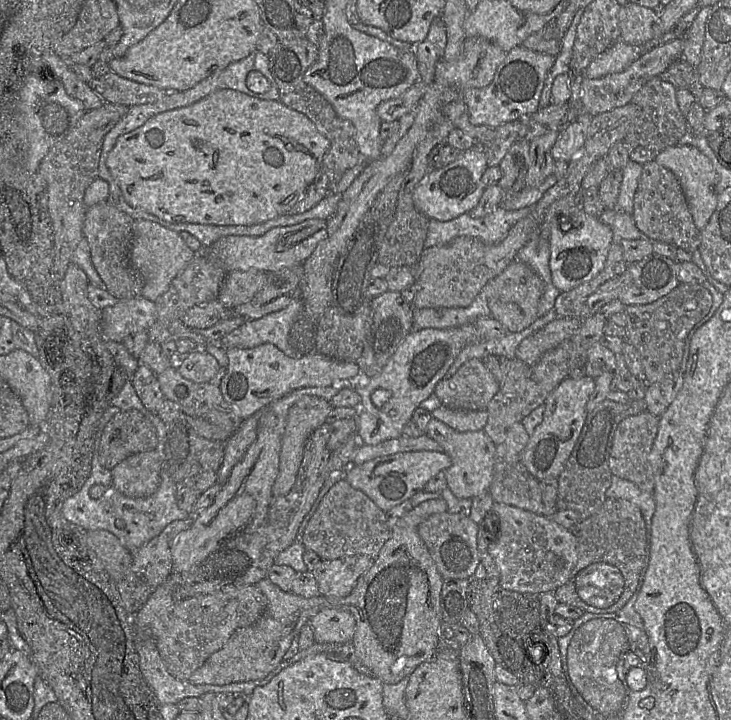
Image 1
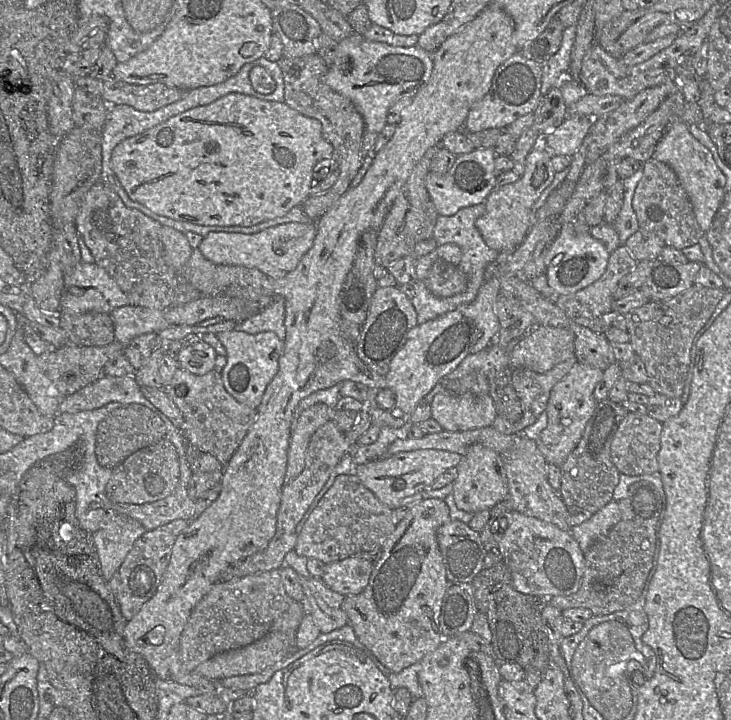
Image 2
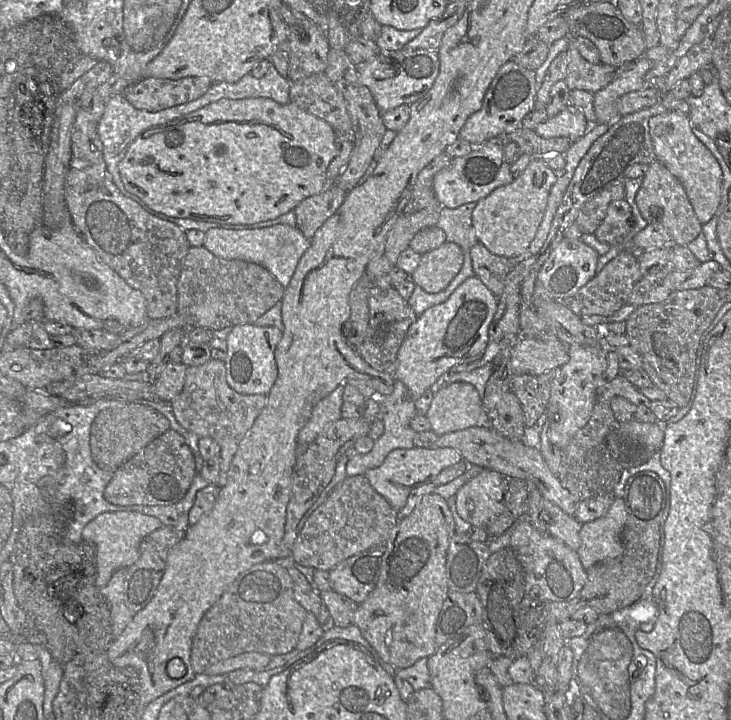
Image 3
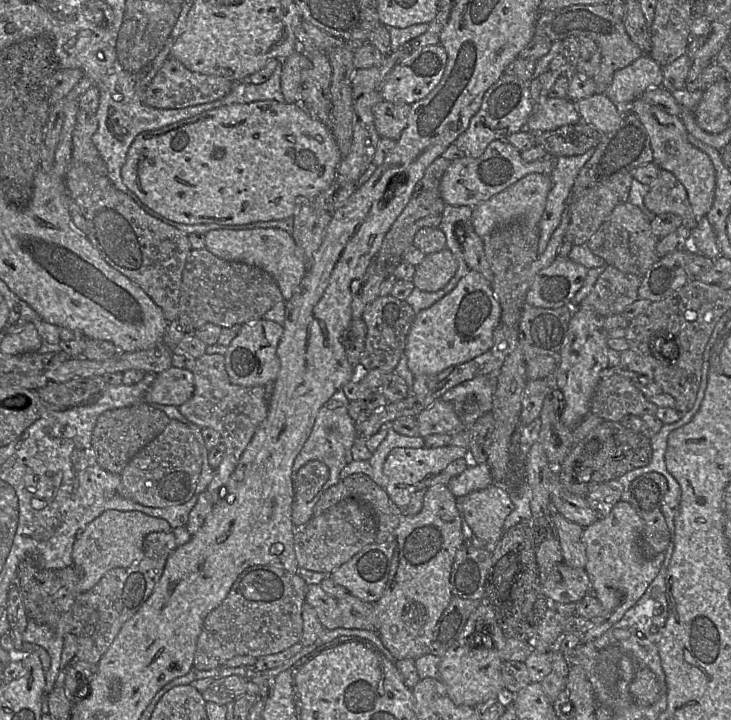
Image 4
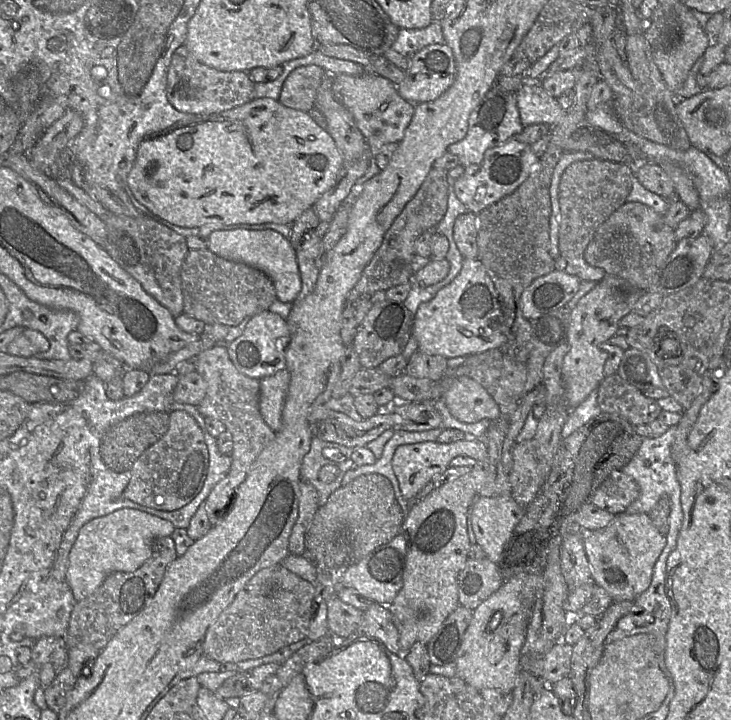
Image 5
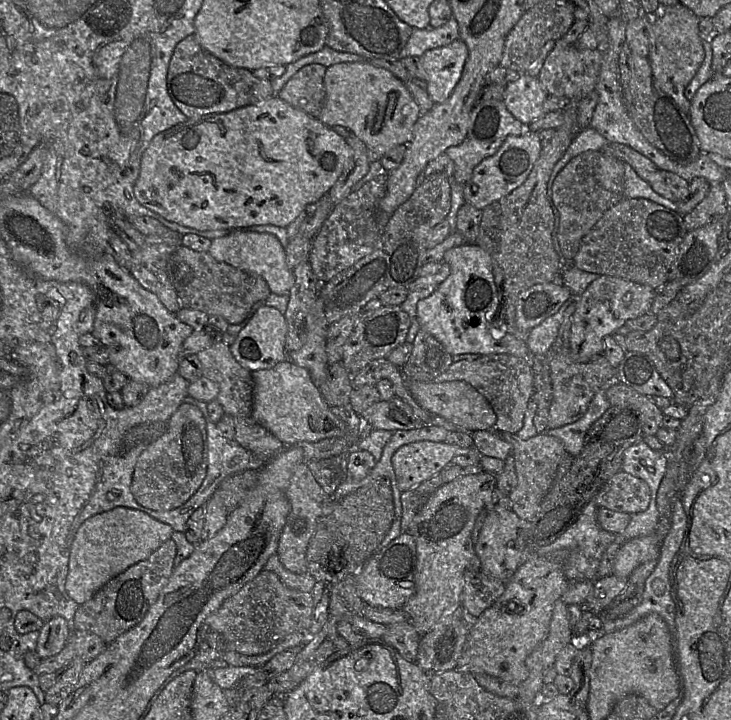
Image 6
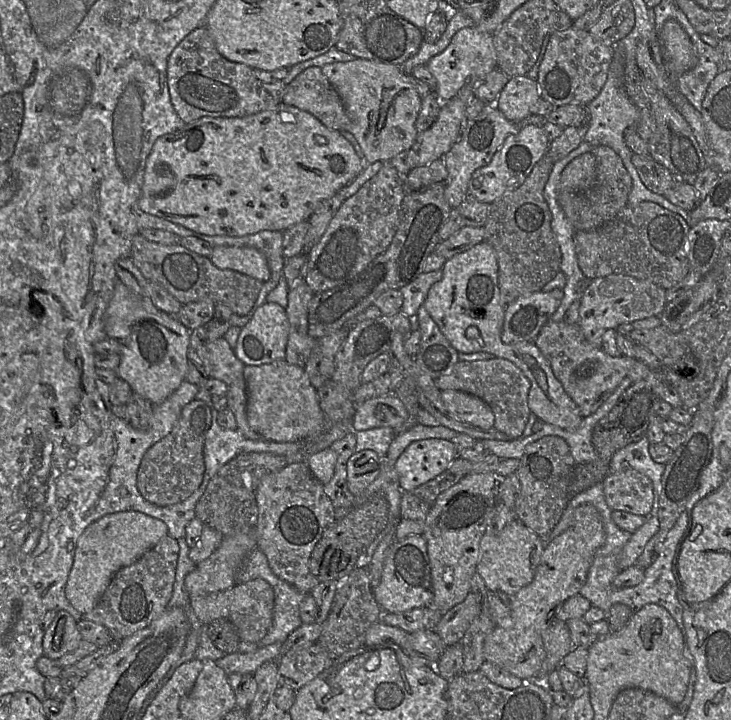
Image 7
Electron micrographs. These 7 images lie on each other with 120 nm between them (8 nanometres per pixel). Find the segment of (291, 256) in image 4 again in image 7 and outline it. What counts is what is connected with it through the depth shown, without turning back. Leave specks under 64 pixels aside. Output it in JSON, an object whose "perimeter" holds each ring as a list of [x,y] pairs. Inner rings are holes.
{"perimeter":[[[215,246],[210,259],[220,269],[235,270],[262,282],[271,276],[265,255],[253,247]]]}

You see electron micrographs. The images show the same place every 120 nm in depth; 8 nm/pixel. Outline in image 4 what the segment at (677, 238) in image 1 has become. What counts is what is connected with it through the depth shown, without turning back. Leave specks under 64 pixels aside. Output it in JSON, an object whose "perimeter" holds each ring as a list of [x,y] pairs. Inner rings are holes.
{"perimeter":[[[660,169],[658,177],[649,185],[644,197],[646,208],[656,215],[673,213],[682,219],[682,225],[696,228],[698,219],[692,211],[683,184],[669,171]]]}

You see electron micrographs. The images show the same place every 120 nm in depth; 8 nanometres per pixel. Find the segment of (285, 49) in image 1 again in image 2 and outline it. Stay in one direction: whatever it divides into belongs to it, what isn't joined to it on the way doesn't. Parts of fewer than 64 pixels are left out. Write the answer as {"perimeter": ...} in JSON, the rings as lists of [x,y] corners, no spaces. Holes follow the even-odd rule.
{"perimeter":[[[317,53],[297,58],[282,56],[277,63],[283,74],[285,103],[302,115],[321,122],[323,136],[332,144],[334,148],[332,158],[339,168],[339,177],[329,190],[318,195],[310,195],[302,203],[304,213],[314,222],[323,216],[350,188],[352,180],[361,168],[363,164],[361,147],[365,124],[350,100],[335,92],[325,83],[329,67]]]}

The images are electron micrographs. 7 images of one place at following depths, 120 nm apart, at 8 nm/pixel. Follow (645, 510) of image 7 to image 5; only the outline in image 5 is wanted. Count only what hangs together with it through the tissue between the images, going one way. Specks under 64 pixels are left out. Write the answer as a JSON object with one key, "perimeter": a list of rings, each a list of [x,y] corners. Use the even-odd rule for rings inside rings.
{"perimeter":[[[612,471],[596,490],[591,503],[616,516],[626,511],[640,494],[637,483],[622,471]]]}

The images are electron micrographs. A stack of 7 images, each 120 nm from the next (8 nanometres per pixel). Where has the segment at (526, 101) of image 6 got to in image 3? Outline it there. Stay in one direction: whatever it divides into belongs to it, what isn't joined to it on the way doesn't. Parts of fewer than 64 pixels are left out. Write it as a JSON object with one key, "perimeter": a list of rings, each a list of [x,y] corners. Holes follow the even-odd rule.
{"perimeter":[[[569,104],[554,117],[537,125],[534,131],[544,138],[566,137],[575,142],[585,135],[586,124],[581,109]]]}

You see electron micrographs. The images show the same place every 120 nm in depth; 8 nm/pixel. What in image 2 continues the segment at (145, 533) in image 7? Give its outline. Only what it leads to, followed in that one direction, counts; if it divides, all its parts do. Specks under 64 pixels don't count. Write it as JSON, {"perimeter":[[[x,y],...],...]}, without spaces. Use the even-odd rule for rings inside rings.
{"perimeter":[[[127,515],[112,517],[107,525],[92,534],[103,578],[109,582],[123,563],[134,542],[146,532],[135,519]]]}

